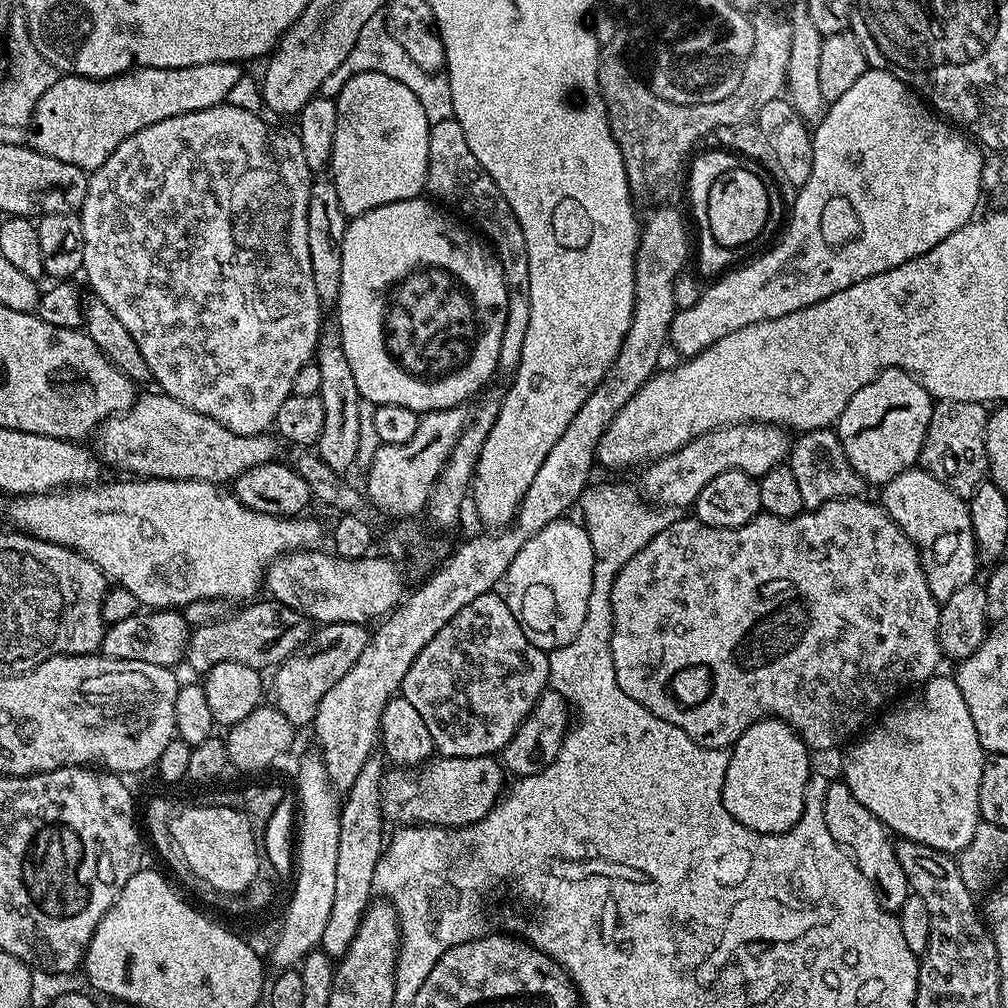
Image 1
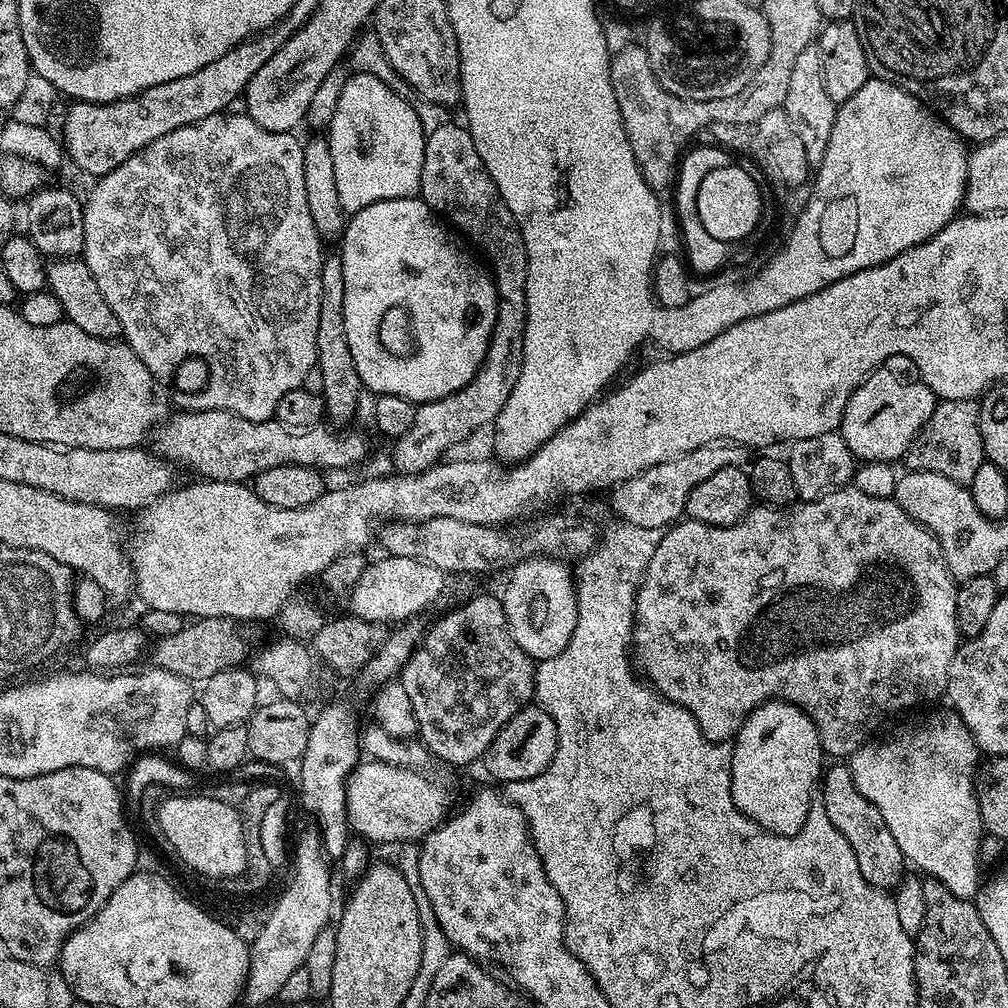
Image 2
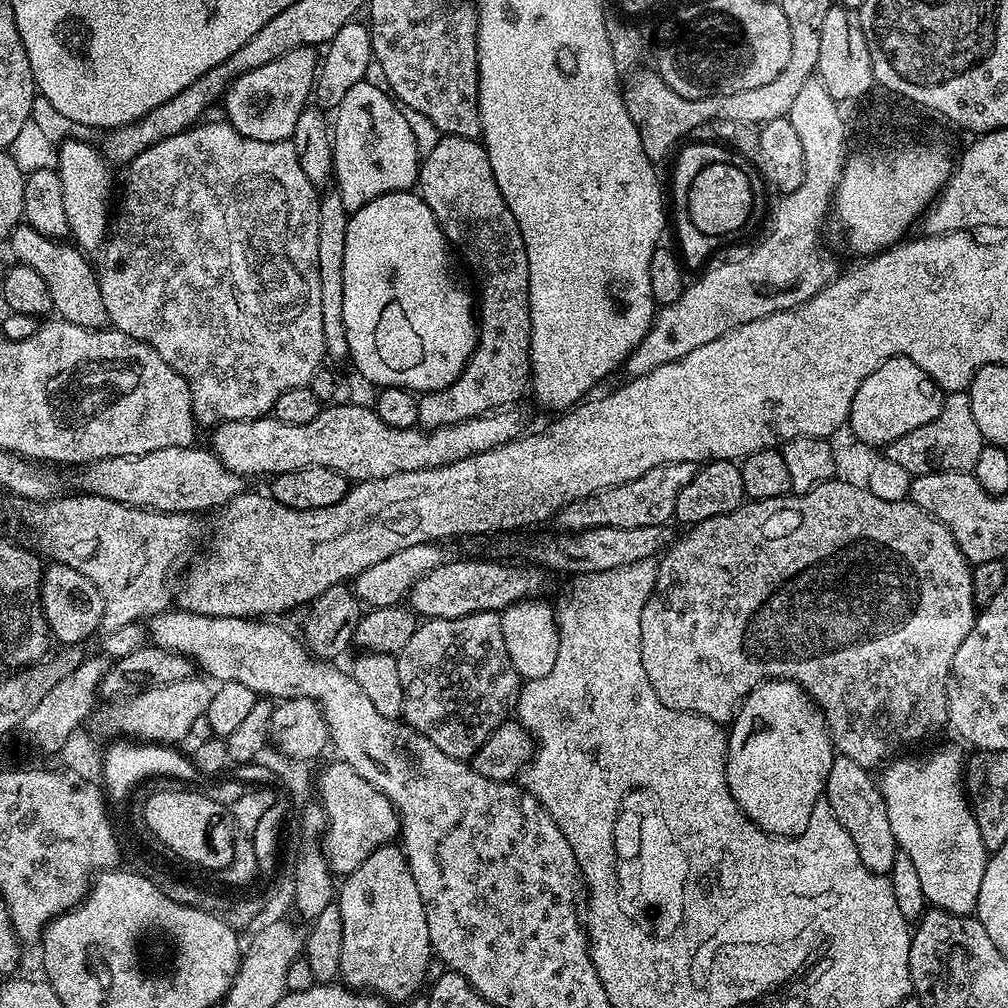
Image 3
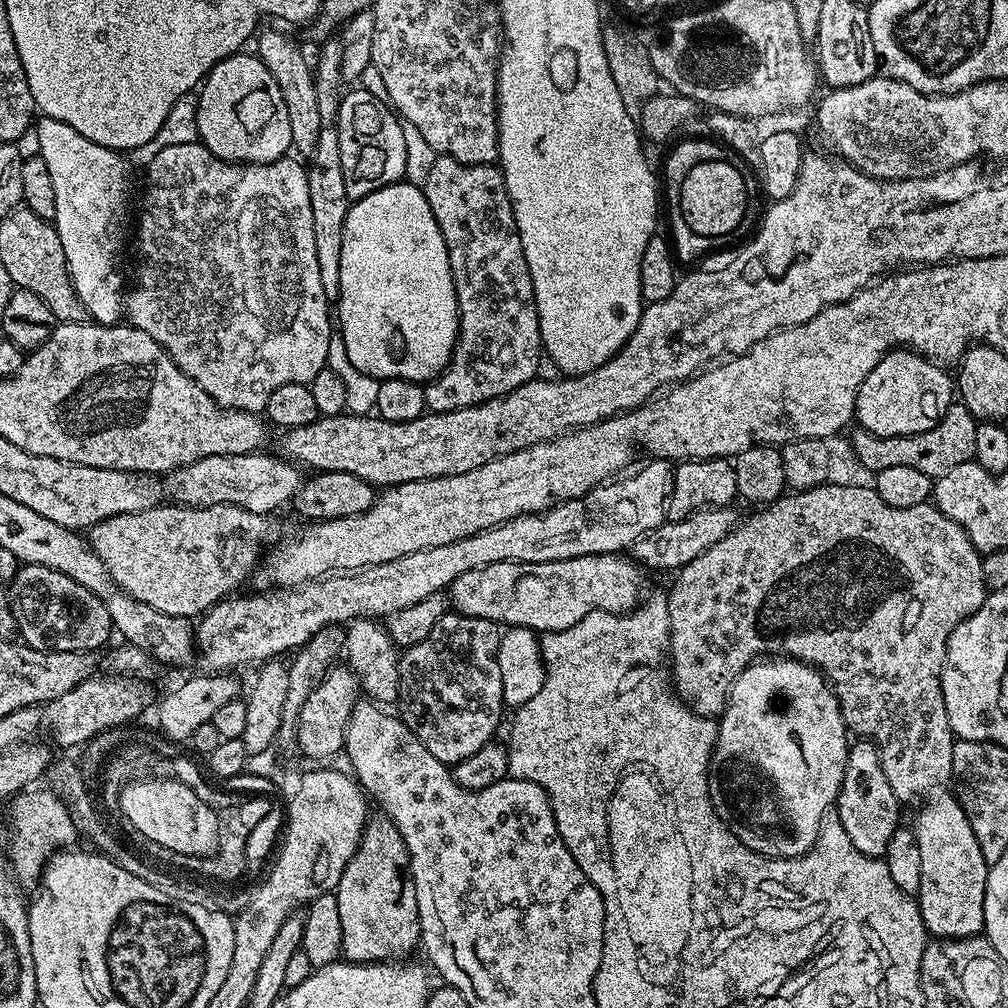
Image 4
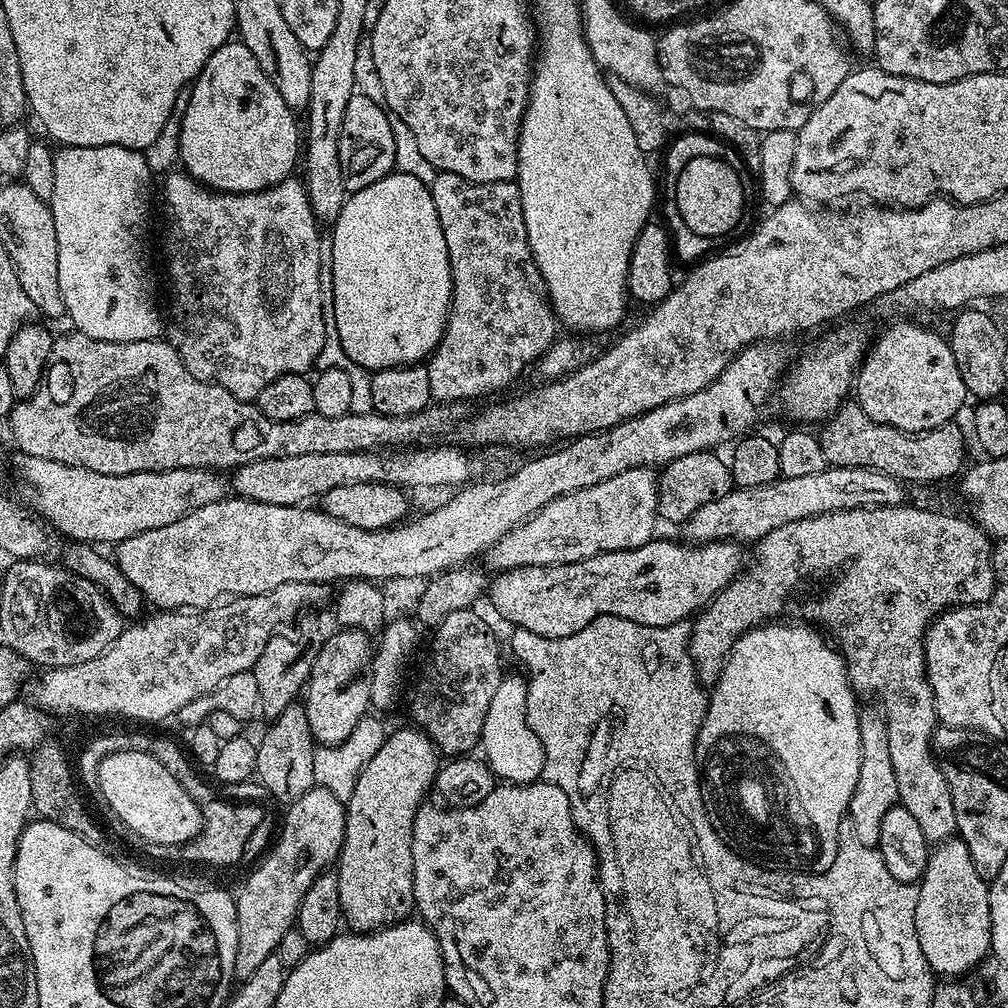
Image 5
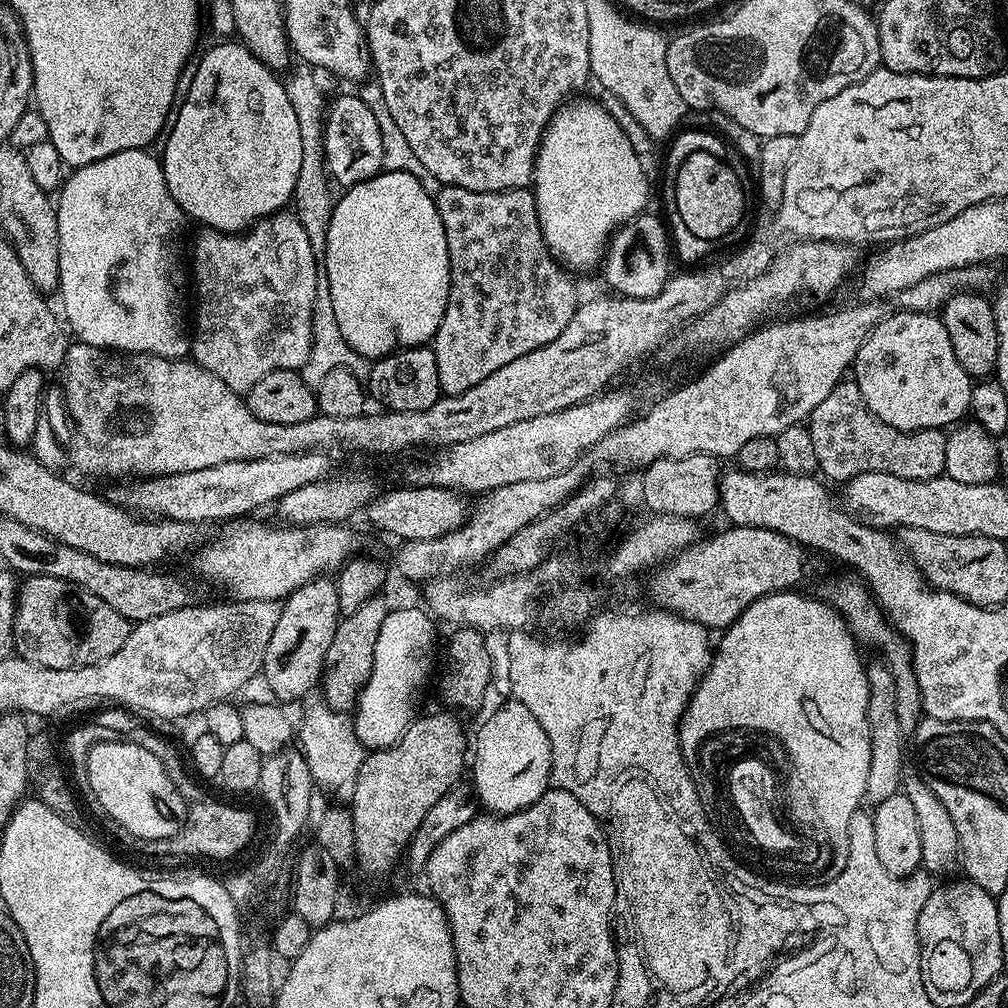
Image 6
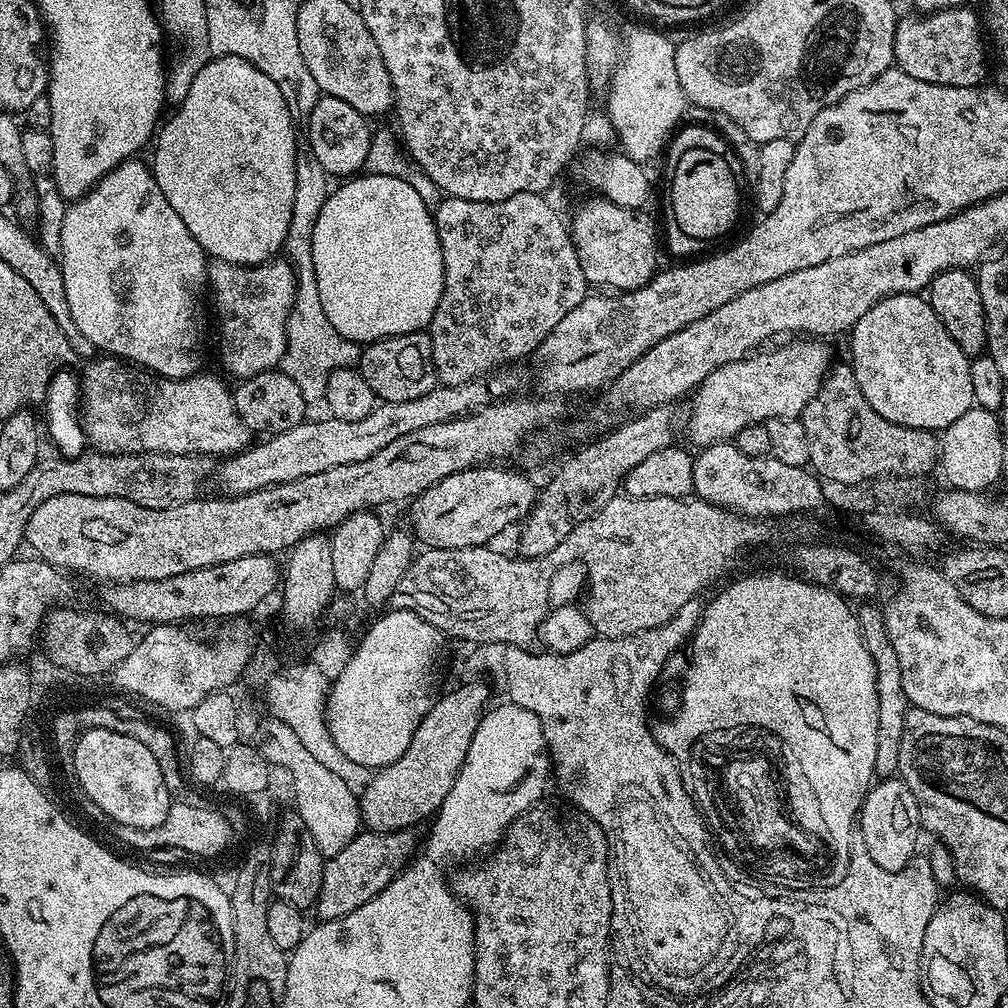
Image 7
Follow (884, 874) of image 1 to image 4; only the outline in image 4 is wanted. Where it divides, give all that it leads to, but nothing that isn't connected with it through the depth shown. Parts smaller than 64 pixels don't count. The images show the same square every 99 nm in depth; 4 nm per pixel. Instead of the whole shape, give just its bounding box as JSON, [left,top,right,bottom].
[834,738,902,857]

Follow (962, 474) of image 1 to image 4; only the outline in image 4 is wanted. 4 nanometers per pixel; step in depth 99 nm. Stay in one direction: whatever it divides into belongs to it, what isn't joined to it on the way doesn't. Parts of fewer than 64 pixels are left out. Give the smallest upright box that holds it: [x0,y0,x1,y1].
[850,402,978,478]

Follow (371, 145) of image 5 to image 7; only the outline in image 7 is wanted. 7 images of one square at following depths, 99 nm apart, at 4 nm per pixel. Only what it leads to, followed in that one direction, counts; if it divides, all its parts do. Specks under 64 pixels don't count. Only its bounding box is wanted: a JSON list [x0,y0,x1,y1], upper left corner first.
[306,95,373,178]

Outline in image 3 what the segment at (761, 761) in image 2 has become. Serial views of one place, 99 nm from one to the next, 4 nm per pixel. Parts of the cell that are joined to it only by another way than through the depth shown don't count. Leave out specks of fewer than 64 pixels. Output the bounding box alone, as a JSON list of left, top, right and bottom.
[726,680,834,836]

